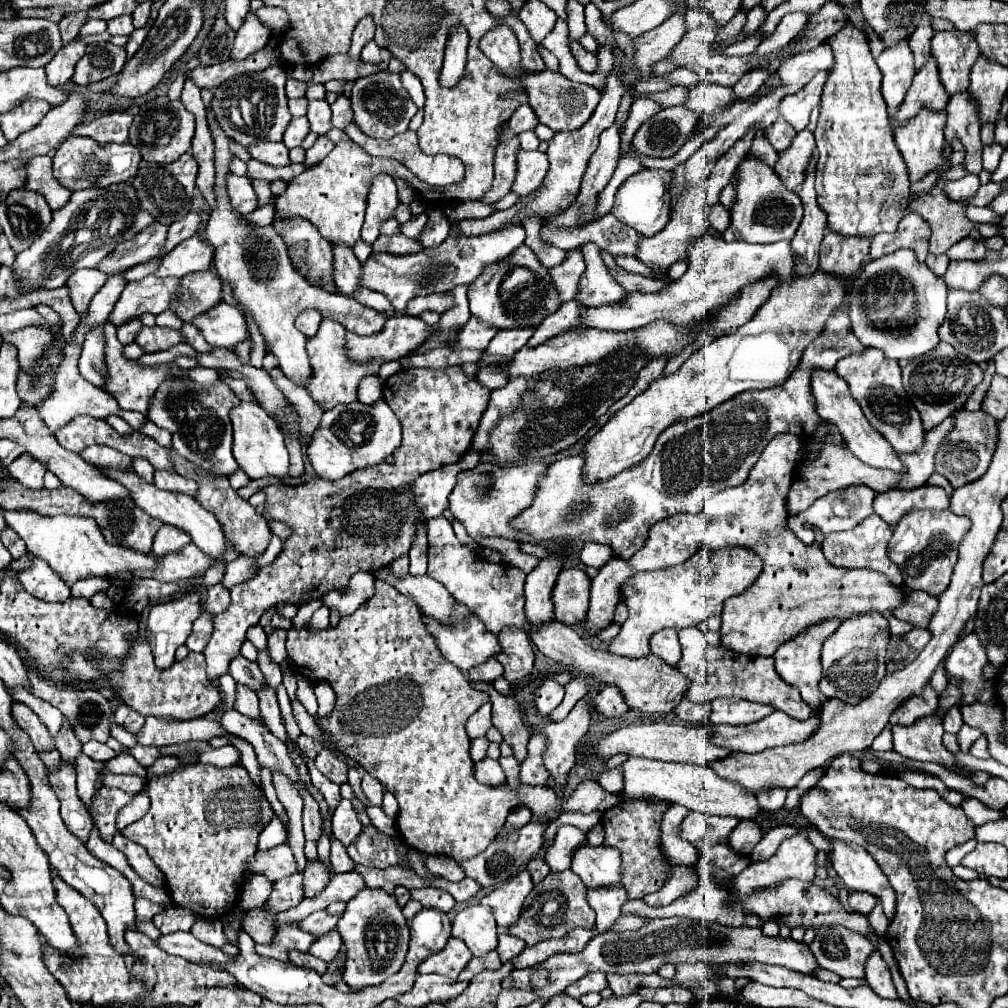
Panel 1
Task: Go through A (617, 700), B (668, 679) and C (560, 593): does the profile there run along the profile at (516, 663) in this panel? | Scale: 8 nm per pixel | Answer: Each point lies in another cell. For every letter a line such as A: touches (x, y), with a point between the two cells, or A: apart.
A: apart
B: touches (530, 639)
C: apart

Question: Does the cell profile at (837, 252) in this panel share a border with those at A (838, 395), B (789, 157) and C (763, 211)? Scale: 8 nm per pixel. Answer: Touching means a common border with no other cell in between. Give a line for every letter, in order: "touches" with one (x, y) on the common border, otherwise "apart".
A: apart
B: apart
C: apart

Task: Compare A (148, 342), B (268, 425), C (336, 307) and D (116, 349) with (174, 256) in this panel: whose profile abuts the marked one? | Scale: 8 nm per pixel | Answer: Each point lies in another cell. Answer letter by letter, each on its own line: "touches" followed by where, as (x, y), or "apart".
A: apart
B: apart
C: touches (213, 248)
D: apart

